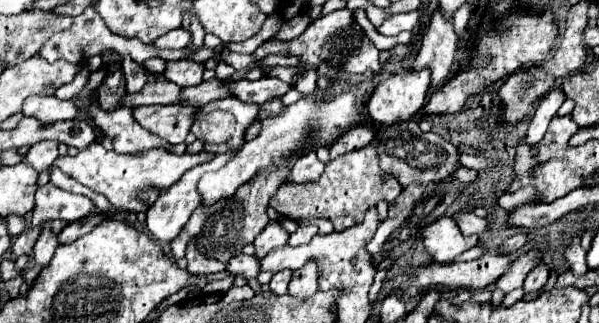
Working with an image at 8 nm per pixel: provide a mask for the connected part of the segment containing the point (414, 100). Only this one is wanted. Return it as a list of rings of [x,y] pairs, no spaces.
[[[427,67],[421,71],[409,69],[405,73],[395,73],[375,87],[367,111],[371,119],[381,125],[409,121],[423,107],[429,85],[431,71]]]

